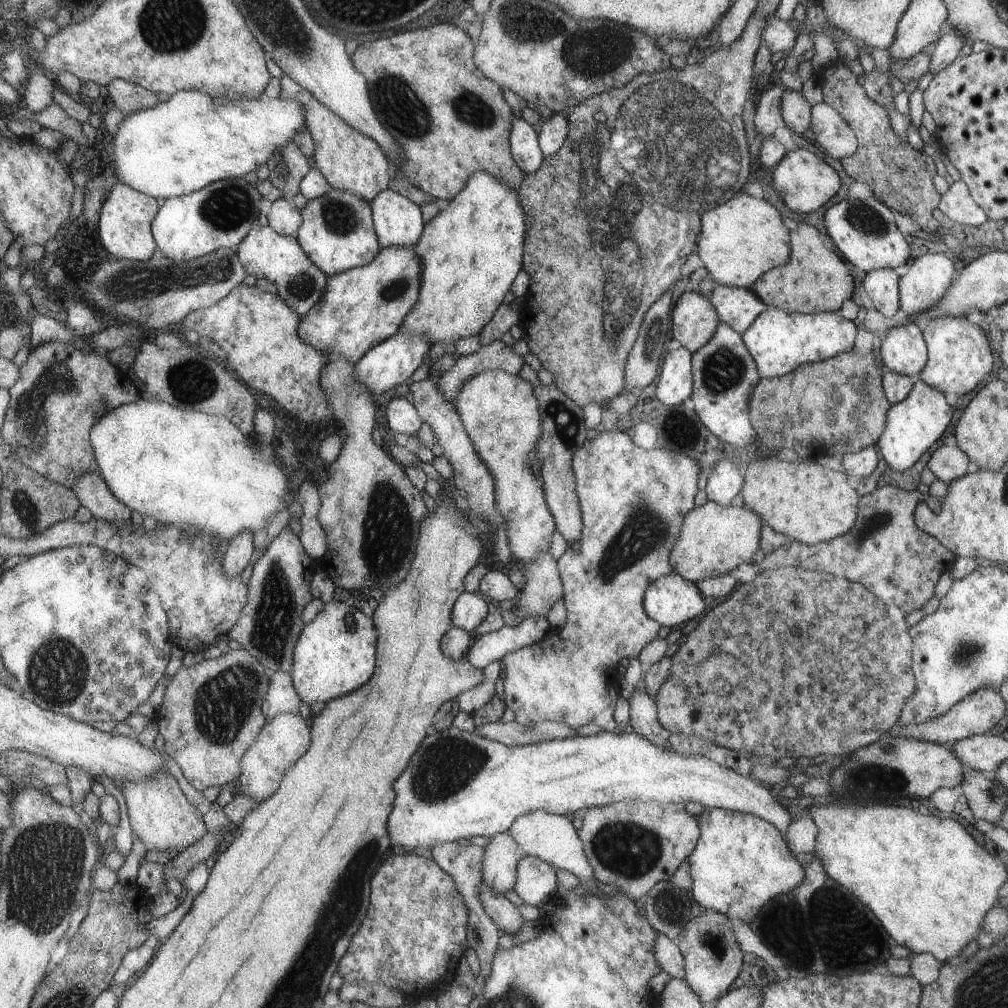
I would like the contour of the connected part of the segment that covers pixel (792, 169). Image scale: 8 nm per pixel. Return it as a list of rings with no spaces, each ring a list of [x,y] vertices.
[[[798,147],[787,151],[771,173],[768,179],[772,182],[774,191],[793,212],[815,212],[815,209],[819,209],[832,194],[835,194],[840,185],[838,174],[830,166],[825,166],[813,154]]]

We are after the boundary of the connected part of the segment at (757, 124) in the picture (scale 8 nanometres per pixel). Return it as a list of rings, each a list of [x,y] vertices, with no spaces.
[[[775,85],[767,88],[757,97],[751,121],[756,134],[760,134],[763,138],[773,136],[777,127],[784,126],[779,114],[779,101],[783,91]]]

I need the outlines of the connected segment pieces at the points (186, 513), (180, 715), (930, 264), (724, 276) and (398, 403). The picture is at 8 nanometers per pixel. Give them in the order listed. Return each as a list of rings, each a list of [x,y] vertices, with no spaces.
[[[140,398],[134,403],[125,403],[122,407],[116,408],[109,415],[105,415],[95,426],[91,433],[92,443],[96,452],[96,457],[99,466],[102,470],[102,476],[107,481],[107,484],[111,487],[113,494],[123,504],[132,511],[138,512],[142,518],[145,516],[151,516],[153,520],[156,520],[157,525],[173,528],[191,528],[197,532],[203,532],[203,534],[209,534],[213,538],[219,538],[219,540],[229,540],[231,536],[239,534],[241,530],[259,530],[267,524],[267,518],[273,516],[279,510],[283,510],[285,506],[289,506],[289,502],[293,500],[295,492],[291,492],[287,488],[287,478],[281,470],[281,466],[277,464],[275,456],[271,454],[269,448],[265,446],[247,446],[247,438],[243,436],[243,433],[235,428],[234,424],[231,424],[230,420],[207,413],[198,413],[195,411],[183,411],[164,403],[163,401],[154,401],[149,398]]]
[[[241,648],[231,649],[188,668],[180,666],[169,676],[161,704],[152,719],[158,724],[158,733],[163,737],[163,752],[171,756],[195,790],[202,791],[207,786],[221,787],[230,780],[237,780],[243,756],[266,724],[262,707],[265,705],[264,697],[269,686],[269,672],[251,653]]]
[[[923,254],[915,257],[908,264],[908,270],[899,277],[899,304],[907,316],[934,307],[941,295],[949,287],[949,283],[959,274],[951,260],[943,254]]]
[[[743,193],[702,215],[697,253],[717,285],[751,289],[765,272],[788,262],[789,237],[779,212],[769,202]]]
[[[393,397],[385,408],[385,425],[394,433],[414,435],[422,425],[415,407],[405,398]]]

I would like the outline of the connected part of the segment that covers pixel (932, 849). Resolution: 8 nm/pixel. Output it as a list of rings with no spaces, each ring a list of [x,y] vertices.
[[[837,804],[815,805],[809,807],[806,813],[812,818],[817,827],[816,843],[814,844],[814,856],[821,861],[825,872],[833,878],[837,884],[851,890],[853,897],[867,906],[873,916],[879,920],[887,934],[895,944],[909,949],[913,954],[929,952],[937,960],[947,962],[955,959],[955,954],[975,936],[981,932],[981,920],[987,916],[991,906],[997,904],[997,888],[1007,880],[1007,870],[1003,862],[993,860],[955,820],[949,818],[937,818],[926,813],[917,805],[913,808],[897,807],[888,804],[872,806],[837,806]]]

